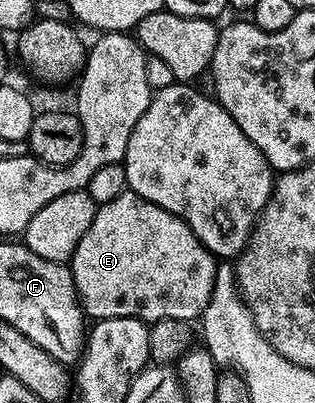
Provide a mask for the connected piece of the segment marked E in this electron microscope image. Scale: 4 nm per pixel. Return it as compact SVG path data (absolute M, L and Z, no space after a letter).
M127 191L123 195L111 199L111 203L103 203L97 207L95 219L91 219L91 227L87 227L87 235L79 239L79 247L75 247L71 268L73 270L73 282L77 288L77 295L81 298L81 306L88 318L102 321L103 319L123 319L124 317L134 317L146 323L152 323L159 319L183 319L192 322L200 318L201 313L207 307L207 303L213 294L213 284L217 274L218 258L210 253L209 248L191 231L191 227L183 219L179 219L171 211L143 199L138 193Z

